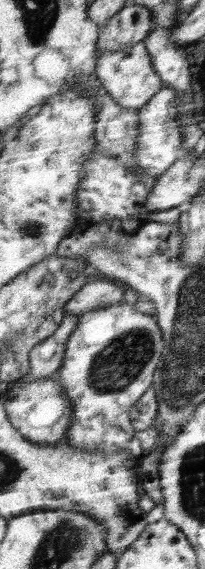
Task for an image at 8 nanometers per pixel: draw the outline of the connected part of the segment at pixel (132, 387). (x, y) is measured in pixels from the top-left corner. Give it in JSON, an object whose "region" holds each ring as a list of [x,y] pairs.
{"region":[[[124,303],[110,306],[106,309],[96,310],[95,312],[81,314],[79,324],[75,327],[68,345],[64,365],[62,365],[58,372],[59,377],[61,377],[63,389],[65,389],[67,396],[74,402],[74,416],[71,426],[69,427],[69,432],[65,435],[64,439],[67,440],[68,443],[76,447],[83,447],[83,449],[87,449],[88,451],[122,451],[123,449],[129,449],[131,443],[133,443],[133,439],[137,435],[136,428],[131,418],[131,412],[132,409],[134,409],[133,405],[136,405],[153,386],[156,372],[166,352],[165,333],[159,324],[159,318],[156,316],[156,313],[153,316],[151,314],[141,313],[136,309],[133,303],[131,305]]]}

